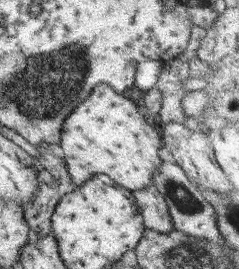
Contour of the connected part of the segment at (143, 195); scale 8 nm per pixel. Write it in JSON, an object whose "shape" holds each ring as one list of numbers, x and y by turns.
{"shape":[[154,183,132,192,146,228,160,233,174,230,167,203]]}

